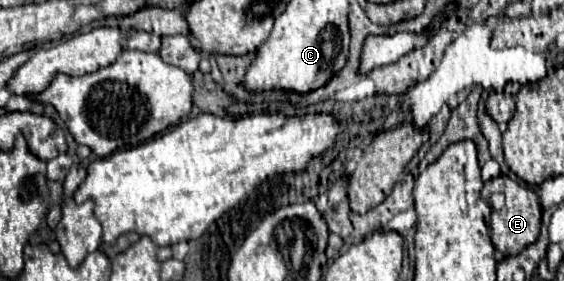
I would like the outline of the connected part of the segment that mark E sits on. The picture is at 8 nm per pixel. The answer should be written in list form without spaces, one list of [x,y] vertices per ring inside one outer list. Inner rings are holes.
[[[499,175],[495,179],[489,179],[481,191],[481,197],[489,201],[491,193],[503,193],[505,195],[505,207],[501,211],[491,213],[491,241],[503,255],[517,255],[517,251],[523,251],[529,247],[529,243],[535,243],[539,235],[541,225],[541,203],[535,191],[531,191],[525,185],[519,185],[517,181],[509,179],[507,175]]]

